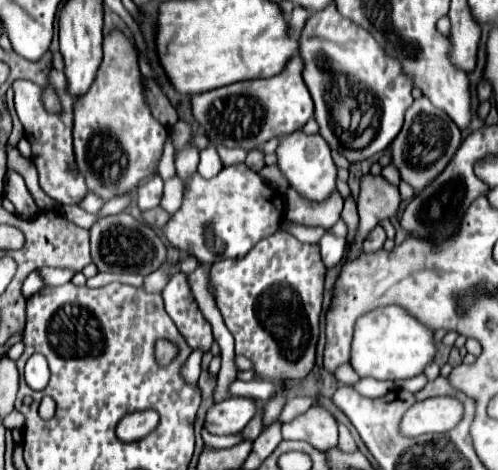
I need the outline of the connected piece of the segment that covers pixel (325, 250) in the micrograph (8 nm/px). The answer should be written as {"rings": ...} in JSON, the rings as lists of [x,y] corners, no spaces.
{"rings":[[[325,233],[323,239],[319,241],[321,247],[321,257],[327,269],[333,269],[341,263],[341,259],[345,257],[345,239],[343,237],[335,237],[331,233]]]}

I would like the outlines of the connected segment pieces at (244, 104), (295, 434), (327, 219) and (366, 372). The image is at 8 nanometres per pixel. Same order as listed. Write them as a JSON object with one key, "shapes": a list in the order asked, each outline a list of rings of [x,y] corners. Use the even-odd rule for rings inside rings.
{"shapes":[[[[293,55],[289,59],[289,65],[285,65],[279,75],[267,79],[239,81],[227,87],[193,95],[193,117],[213,145],[241,147],[245,151],[251,151],[273,137],[299,131],[313,117],[313,99],[301,77],[301,71],[303,59],[299,55]]],[[[311,405],[303,415],[283,425],[283,439],[307,441],[319,451],[337,445],[337,421],[321,405]]],[[[287,189],[285,191],[285,203],[287,203],[287,215],[285,219],[293,223],[303,223],[303,225],[321,225],[325,229],[333,227],[343,211],[343,197],[339,191],[329,195],[325,203],[309,203],[307,199],[301,199],[297,191]]],[[[399,305],[377,307],[355,323],[353,343],[351,343],[351,359],[349,363],[359,373],[359,377],[373,377],[379,381],[397,381],[409,379],[423,373],[423,367],[433,361],[435,343],[433,329],[421,325]]]]}

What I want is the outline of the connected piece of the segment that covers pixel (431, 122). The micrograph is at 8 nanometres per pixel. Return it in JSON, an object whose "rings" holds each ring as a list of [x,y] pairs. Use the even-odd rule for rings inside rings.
{"rings":[[[421,97],[407,111],[405,125],[397,135],[397,139],[391,143],[393,165],[401,171],[403,181],[413,185],[415,189],[423,189],[447,167],[459,145],[461,145],[459,127],[445,115],[445,111],[439,111],[429,103],[429,99]]]}

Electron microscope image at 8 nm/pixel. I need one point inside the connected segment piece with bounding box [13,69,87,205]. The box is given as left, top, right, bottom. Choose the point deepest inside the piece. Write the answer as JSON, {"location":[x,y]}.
{"location":[51,134]}

